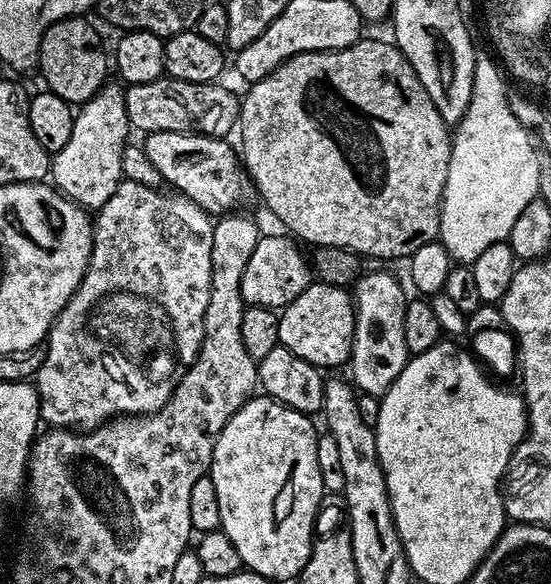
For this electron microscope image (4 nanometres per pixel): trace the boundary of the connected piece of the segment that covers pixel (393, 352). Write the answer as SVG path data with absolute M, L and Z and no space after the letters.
M374 271L371 275L366 273L359 278L353 288L352 298L354 301L354 344L350 350L348 370L351 376L349 375L349 378L361 394L381 397L388 393L392 381L400 377L404 365L408 362L408 352L404 341L404 313L408 294L406 295L405 289L398 284L396 276L389 275L386 271Z

